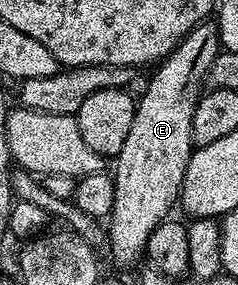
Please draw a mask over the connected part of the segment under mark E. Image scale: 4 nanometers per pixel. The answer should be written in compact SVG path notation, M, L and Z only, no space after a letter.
M213 21L201 23L177 46L173 52L156 64L153 76L145 87L141 99L136 100L137 112L131 121L131 130L127 132L127 141L123 141L123 149L115 156L117 171L112 172L115 185L115 205L107 220L109 232L109 251L121 263L133 263L145 255L147 237L164 219L170 218L169 211L178 202L181 186L187 173L189 158L195 150L191 137L191 117L195 117L195 105L203 94L203 84L207 69L211 69L211 61L215 61L219 50L217 24Z

